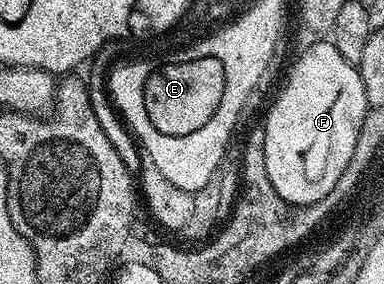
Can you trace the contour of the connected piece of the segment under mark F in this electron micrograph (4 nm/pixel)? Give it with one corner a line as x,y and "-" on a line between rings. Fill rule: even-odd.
334,42
315,43
300,53
299,60
287,75
283,92
276,97
267,121
262,124
265,131
265,173
269,173
275,192
292,208
307,207
321,201
337,185
337,181
341,181
341,173
345,173
357,149
357,137
367,110
365,85
359,76
358,66
345,61

